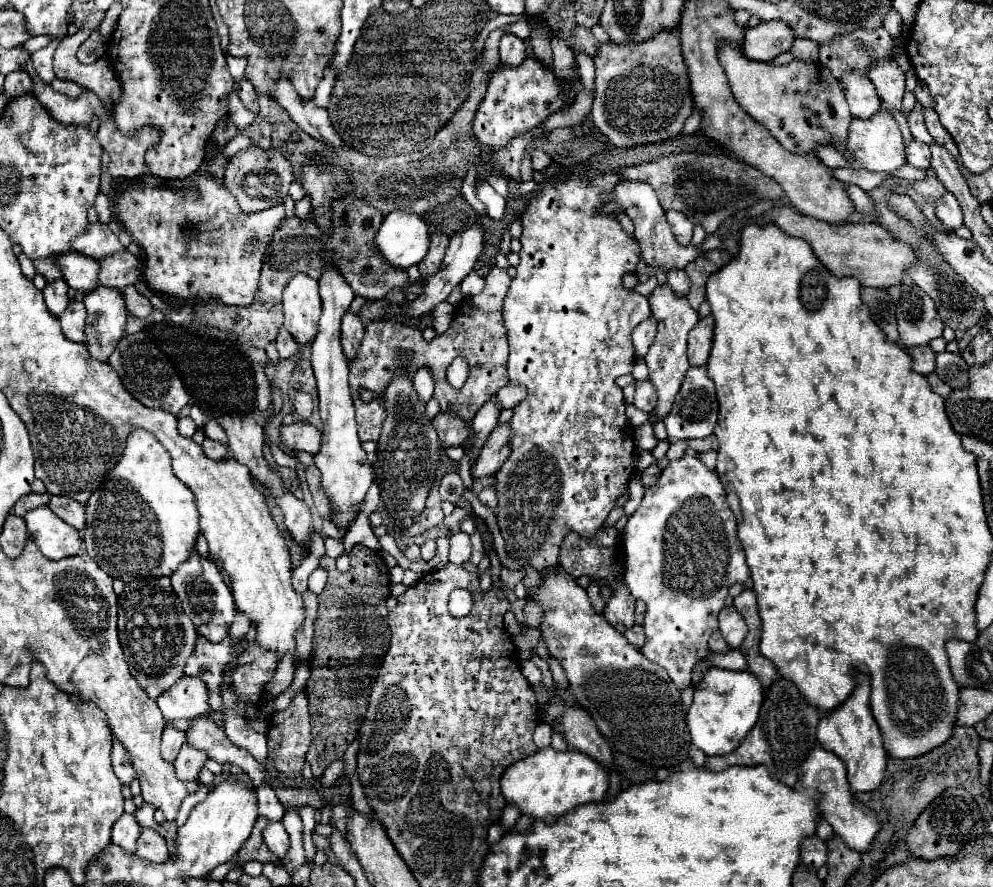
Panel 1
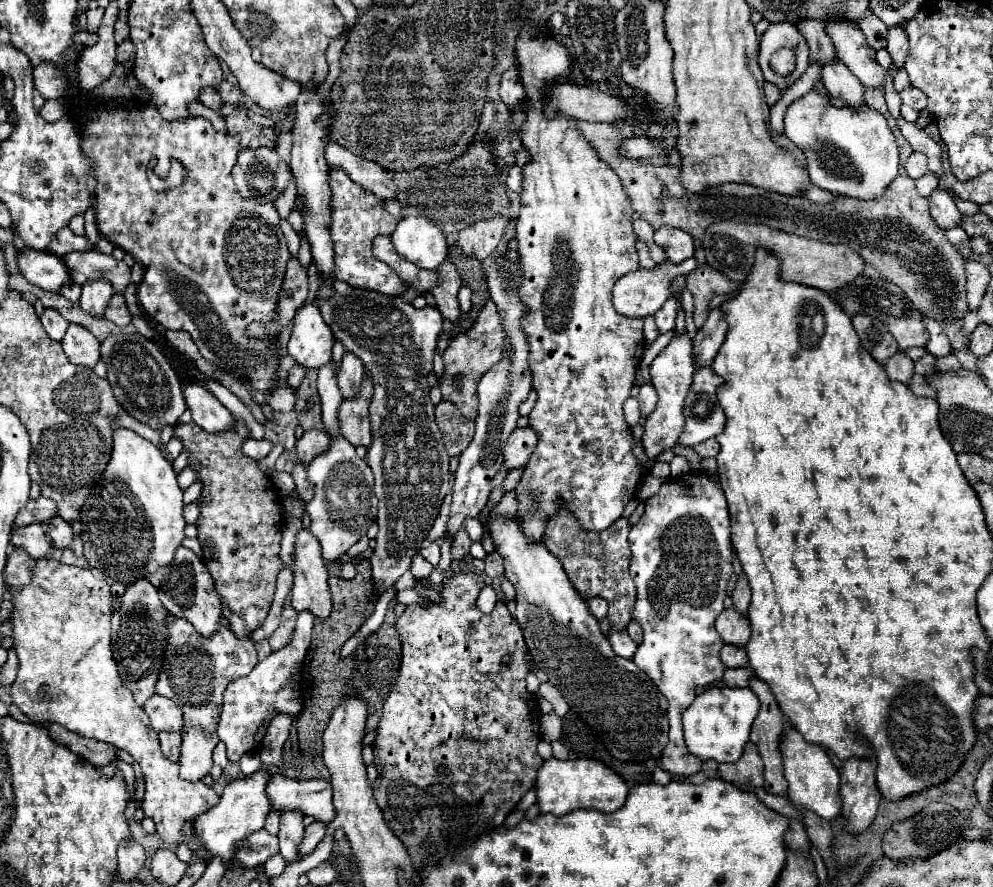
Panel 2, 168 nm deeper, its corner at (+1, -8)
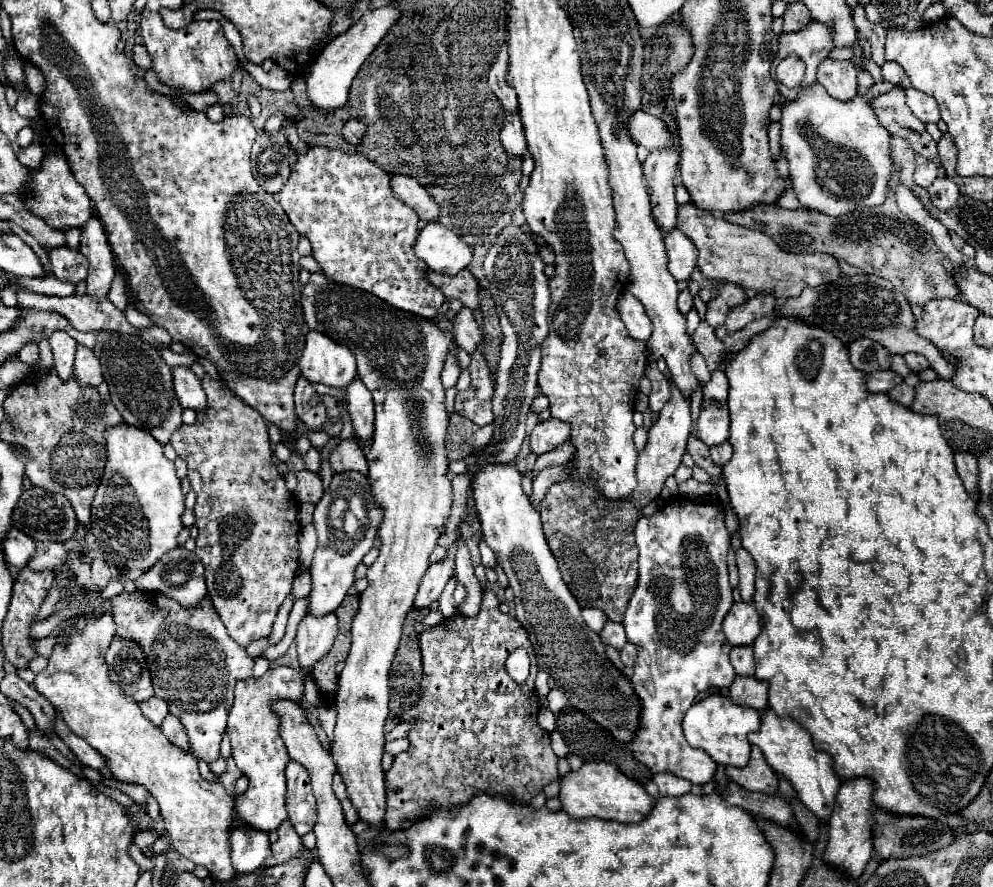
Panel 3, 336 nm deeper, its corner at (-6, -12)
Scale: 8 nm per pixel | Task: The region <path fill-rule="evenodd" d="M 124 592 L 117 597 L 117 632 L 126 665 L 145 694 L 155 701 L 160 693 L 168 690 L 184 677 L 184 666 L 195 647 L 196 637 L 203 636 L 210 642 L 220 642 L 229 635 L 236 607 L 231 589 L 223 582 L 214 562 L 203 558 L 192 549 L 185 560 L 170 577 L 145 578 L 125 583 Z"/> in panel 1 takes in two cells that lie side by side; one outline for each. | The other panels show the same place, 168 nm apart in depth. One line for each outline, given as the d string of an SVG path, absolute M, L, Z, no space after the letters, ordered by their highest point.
M192 549L188 559L180 564L169 578L172 590L180 599L182 610L194 623L199 636L216 643L229 635L229 628L236 614L234 597L214 562L203 558L198 554L198 550Z
M145 578L125 583L124 592L117 597L117 632L121 650L123 650L126 665L138 685L145 694L155 701L160 693L168 690L175 682L184 677L184 666L195 647L196 637L199 635L184 610L181 602L172 590L170 578Z

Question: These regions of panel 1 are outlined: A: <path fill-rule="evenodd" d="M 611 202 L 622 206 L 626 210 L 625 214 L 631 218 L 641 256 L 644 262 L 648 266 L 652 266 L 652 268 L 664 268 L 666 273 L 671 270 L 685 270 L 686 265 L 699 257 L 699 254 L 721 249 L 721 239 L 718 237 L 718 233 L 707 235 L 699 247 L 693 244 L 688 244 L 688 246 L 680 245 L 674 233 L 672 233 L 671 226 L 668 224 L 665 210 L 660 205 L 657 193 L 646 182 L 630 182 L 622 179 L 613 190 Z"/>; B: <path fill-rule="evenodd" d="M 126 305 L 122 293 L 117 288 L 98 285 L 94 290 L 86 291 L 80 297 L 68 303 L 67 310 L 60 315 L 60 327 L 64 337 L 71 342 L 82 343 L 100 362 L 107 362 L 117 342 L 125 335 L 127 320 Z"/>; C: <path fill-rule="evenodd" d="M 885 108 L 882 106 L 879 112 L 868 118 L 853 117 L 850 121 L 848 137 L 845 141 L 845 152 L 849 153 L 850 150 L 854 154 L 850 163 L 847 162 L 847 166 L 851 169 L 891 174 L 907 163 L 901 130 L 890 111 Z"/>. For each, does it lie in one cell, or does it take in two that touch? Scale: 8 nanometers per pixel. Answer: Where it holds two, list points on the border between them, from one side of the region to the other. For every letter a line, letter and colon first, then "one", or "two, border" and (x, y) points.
A: one
B: two, border (80, 297), (80, 301), (86, 311), (85, 343)
C: one

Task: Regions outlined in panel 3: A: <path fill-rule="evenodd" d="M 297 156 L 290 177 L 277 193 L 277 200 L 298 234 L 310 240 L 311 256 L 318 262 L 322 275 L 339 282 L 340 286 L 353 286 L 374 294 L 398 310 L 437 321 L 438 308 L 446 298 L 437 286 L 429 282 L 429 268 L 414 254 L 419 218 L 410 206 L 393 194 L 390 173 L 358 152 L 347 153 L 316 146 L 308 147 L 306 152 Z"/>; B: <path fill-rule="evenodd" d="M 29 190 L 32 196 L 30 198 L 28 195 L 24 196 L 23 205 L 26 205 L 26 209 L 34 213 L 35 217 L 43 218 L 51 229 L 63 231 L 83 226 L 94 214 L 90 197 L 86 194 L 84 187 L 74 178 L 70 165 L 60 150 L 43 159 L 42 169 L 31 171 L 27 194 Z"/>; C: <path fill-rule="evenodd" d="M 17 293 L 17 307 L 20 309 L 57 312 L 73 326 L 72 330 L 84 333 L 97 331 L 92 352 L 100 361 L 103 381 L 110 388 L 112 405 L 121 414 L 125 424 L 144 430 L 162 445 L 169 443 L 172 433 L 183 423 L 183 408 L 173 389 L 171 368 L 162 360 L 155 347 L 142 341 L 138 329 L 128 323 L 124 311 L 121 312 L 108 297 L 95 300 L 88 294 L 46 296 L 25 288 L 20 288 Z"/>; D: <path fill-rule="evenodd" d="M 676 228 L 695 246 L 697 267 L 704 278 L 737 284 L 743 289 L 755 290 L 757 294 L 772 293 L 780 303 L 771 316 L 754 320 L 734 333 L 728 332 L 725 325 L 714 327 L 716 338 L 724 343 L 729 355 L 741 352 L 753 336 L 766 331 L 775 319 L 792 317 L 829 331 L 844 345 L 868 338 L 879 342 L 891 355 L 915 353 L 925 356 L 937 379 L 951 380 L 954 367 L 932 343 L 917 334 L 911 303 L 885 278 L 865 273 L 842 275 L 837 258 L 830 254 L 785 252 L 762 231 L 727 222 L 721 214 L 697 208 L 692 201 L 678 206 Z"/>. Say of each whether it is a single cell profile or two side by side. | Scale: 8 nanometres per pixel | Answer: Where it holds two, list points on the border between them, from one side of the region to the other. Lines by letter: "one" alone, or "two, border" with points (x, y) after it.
A: one
B: one
C: two, border (97, 331), (108, 330), (121, 333), (135, 333), (137, 335)
D: two, border (841, 274), (832, 281), (807, 286), (797, 295), (779, 302)

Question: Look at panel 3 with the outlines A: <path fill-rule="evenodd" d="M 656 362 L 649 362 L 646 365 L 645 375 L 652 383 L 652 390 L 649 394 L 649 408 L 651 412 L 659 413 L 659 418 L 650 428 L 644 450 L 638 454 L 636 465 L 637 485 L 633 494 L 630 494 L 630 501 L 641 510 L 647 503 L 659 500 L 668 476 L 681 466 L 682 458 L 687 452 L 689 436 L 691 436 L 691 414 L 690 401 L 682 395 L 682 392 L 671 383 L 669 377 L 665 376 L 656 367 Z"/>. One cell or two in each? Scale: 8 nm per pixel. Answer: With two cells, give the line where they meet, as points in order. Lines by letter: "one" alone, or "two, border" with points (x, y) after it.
A: two, border (671, 383), (670, 397), (659, 413)

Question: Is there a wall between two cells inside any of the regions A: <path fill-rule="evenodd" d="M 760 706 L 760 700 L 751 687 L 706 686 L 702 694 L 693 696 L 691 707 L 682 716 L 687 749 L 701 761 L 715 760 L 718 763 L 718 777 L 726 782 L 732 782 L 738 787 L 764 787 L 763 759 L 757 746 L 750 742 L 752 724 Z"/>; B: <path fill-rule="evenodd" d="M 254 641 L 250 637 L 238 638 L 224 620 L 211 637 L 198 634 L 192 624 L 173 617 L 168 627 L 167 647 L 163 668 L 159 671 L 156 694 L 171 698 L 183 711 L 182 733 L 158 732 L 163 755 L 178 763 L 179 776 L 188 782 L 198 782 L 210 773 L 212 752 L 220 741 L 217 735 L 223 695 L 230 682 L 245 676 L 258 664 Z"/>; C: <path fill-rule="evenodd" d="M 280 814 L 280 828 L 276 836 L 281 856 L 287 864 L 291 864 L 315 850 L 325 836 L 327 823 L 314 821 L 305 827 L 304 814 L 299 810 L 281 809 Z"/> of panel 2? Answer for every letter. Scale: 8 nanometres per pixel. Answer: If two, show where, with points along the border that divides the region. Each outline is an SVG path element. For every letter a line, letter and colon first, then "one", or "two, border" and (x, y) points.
A: two, border (749, 741), (743, 746), (741, 754), (736, 760), (718, 763)
B: two, border (182, 733), (180, 748), (178, 763)
C: two, border (306, 827), (303, 830), (303, 836), (298, 846), (300, 856)

